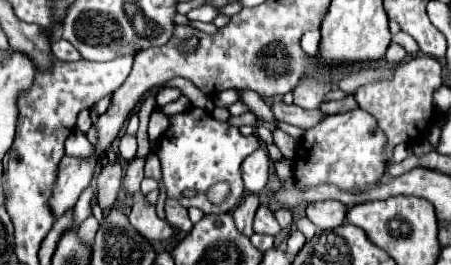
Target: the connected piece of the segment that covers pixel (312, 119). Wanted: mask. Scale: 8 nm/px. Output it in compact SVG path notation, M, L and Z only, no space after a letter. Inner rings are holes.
M272 101L272 103L270 103L270 109L272 109L272 113L274 113L274 117L276 117L278 121L296 125L296 127L300 127L300 129L308 129L308 127L316 125L316 123L324 117L318 109L306 111L306 109L298 107L298 105L294 105L294 103L292 103L292 105L286 105L286 103L282 103L282 101Z

